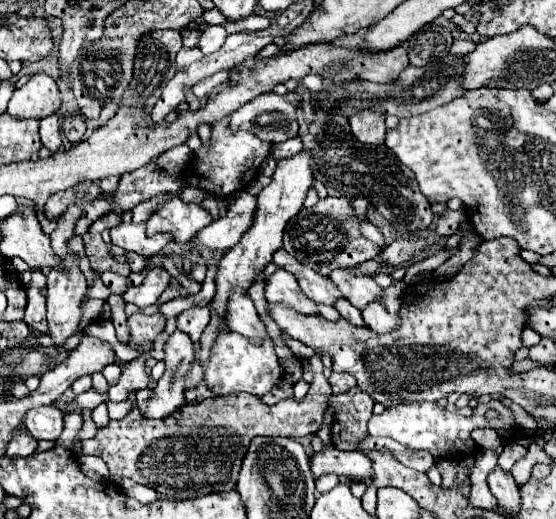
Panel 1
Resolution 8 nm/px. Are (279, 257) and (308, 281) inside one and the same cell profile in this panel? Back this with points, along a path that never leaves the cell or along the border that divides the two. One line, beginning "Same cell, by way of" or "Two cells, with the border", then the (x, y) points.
Same cell, by way of (295, 267), (310, 278)

